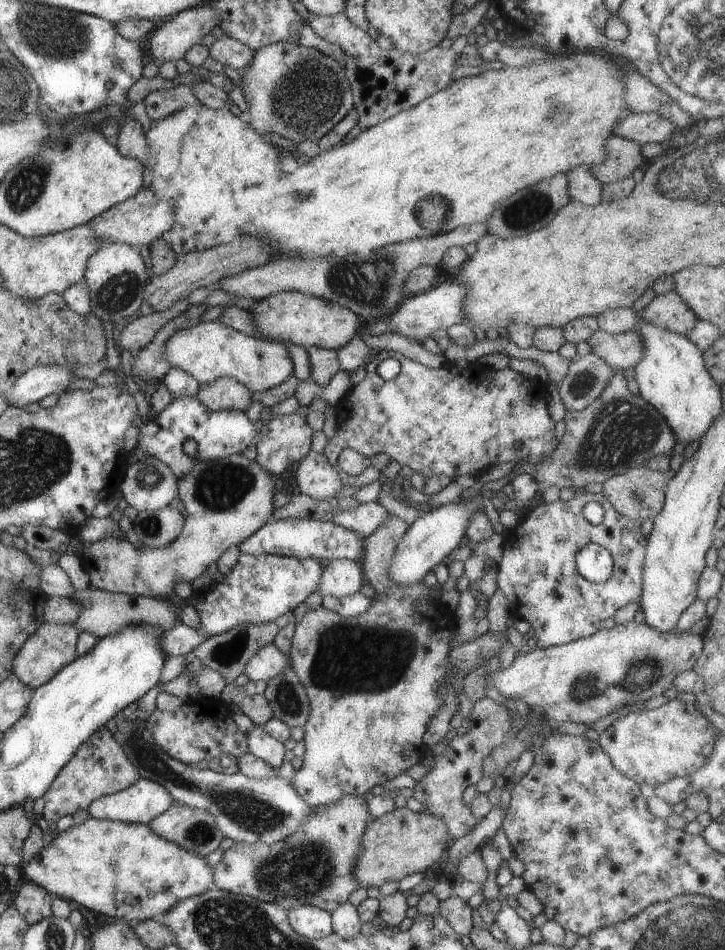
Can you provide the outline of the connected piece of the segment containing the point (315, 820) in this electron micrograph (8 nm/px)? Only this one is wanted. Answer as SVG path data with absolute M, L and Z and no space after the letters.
M346 796L337 802L313 808L313 814L288 839L268 845L262 842L235 843L224 857L213 867L214 886L218 889L249 895L250 897L274 902L290 912L301 905L313 905L332 913L339 905L349 900L350 894L360 888L353 878L353 867L361 852L361 838L374 819L367 810L367 802L356 796Z

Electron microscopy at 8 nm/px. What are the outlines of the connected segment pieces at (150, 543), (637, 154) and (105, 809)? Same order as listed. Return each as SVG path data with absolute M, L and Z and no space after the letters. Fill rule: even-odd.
M166 505L154 511L140 511L133 521L138 541L148 547L164 547L174 541L185 526L185 516Z
M611 135L605 142L606 160L592 165L589 172L602 184L631 177L637 168L644 168L646 162L641 156L641 144L617 135Z
M140 778L135 784L125 790L95 799L87 810L90 812L90 817L96 819L148 825L155 817L172 807L173 802L174 800L166 791L166 788L163 788L159 783Z

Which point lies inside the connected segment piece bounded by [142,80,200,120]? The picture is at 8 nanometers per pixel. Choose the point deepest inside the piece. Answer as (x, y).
(159, 104)

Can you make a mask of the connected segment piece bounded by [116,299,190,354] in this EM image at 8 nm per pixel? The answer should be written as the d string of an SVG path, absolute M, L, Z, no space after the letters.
M186 299L180 300L175 304L169 306L167 310L157 311L150 315L142 315L136 318L130 324L124 326L116 342L116 347L119 351L128 350L132 354L140 351L143 347L146 347L159 332L159 329L163 325L166 325L172 318L179 316L182 312L185 312L189 308L190 304Z

